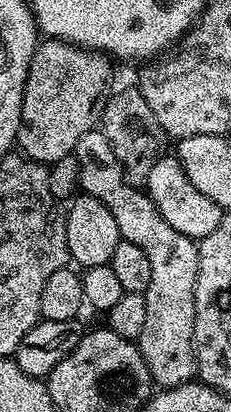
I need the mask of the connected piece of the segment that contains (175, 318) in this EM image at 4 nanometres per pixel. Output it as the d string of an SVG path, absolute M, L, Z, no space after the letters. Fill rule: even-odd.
M93 128L77 141L73 152L79 168L79 188L86 196L101 199L109 211L113 211L113 219L117 219L117 231L120 238L129 243L137 243L141 251L145 251L149 259L149 267L153 276L149 279L149 287L145 294L145 327L138 339L138 347L145 363L151 372L151 380L160 390L172 389L196 380L195 367L195 288L197 287L197 271L199 270L199 246L196 238L181 235L174 227L165 223L165 215L157 211L153 199L138 184L132 183L125 176L122 166L110 146L109 139L98 128Z

